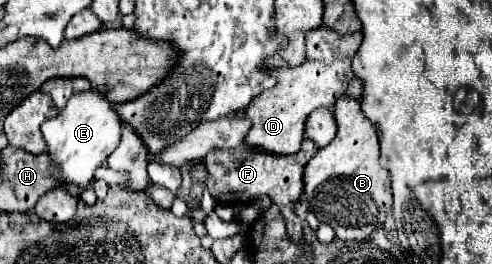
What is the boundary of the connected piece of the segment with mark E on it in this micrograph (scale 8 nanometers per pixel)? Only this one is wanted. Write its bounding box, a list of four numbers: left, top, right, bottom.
[42,89,122,189]

